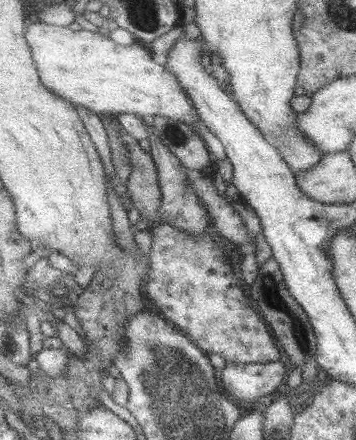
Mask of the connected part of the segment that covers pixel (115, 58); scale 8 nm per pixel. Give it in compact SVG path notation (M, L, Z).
M30 18L25 32L37 62L41 81L50 90L99 115L137 114L146 118L162 115L192 126L199 118L176 74L165 64L156 64L143 42L123 46L98 31L72 30Z

